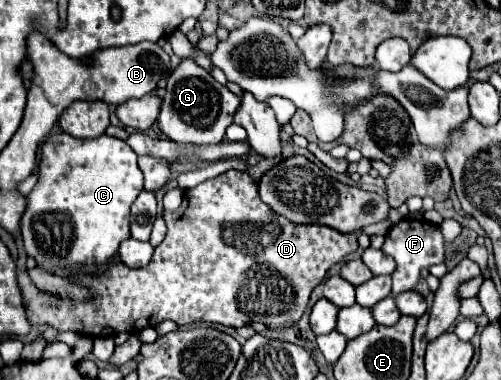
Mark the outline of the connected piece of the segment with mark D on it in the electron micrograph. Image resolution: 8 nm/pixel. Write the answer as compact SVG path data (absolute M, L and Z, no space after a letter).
M226 171L224 175L216 177L216 179L208 179L200 185L196 185L194 189L188 189L186 195L184 195L184 201L180 205L178 211L162 211L162 217L166 221L166 227L168 227L168 233L166 233L166 239L156 247L154 251L154 257L152 261L142 267L142 269L132 269L120 263L120 261L114 261L108 265L105 272L88 274L78 272L74 274L68 274L67 278L80 284L82 287L86 287L90 291L90 301L76 301L76 299L62 299L58 297L56 293L46 293L46 291L40 291L28 277L28 273L18 273L18 283L20 283L20 289L22 289L22 297L24 297L24 303L26 303L26 311L28 311L28 317L34 325L52 325L54 329L58 331L74 331L74 333L80 333L80 335L88 335L88 337L114 337L116 333L138 333L146 327L156 327L158 323L166 321L166 319L172 319L174 323L178 325L190 325L190 323L196 323L196 321L206 321L206 323L220 323L220 325L226 325L226 327L244 327L244 325L250 325L254 321L262 321L268 329L288 329L292 327L304 313L306 305L308 305L308 299L310 299L310 293L312 289L326 277L326 271L336 265L340 259L344 259L346 255L354 253L358 249L358 233L340 233L332 227L324 227L324 225L298 225L298 223L292 223L288 219L284 219L282 215L276 215L258 195L258 183L248 175L248 173L242 173L242 171Z

